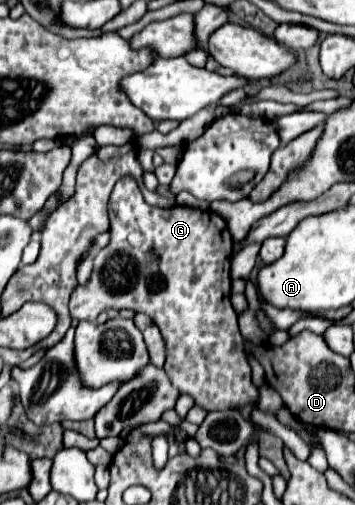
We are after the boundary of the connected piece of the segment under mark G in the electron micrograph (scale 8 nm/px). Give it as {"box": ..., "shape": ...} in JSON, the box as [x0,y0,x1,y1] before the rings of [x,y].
{"box":[70,176,258,410],"shape":[[[124,176],[112,190],[110,198],[110,244],[94,258],[92,278],[86,286],[78,286],[70,298],[70,316],[78,322],[94,322],[102,310],[130,308],[148,314],[160,328],[168,358],[164,370],[174,380],[182,394],[190,394],[198,406],[206,410],[242,408],[250,400],[258,400],[258,390],[252,384],[250,364],[246,360],[244,338],[238,330],[238,314],[230,304],[230,258],[232,236],[222,216],[216,212],[202,212],[188,206],[174,206],[162,210],[148,206],[134,178]]]}

